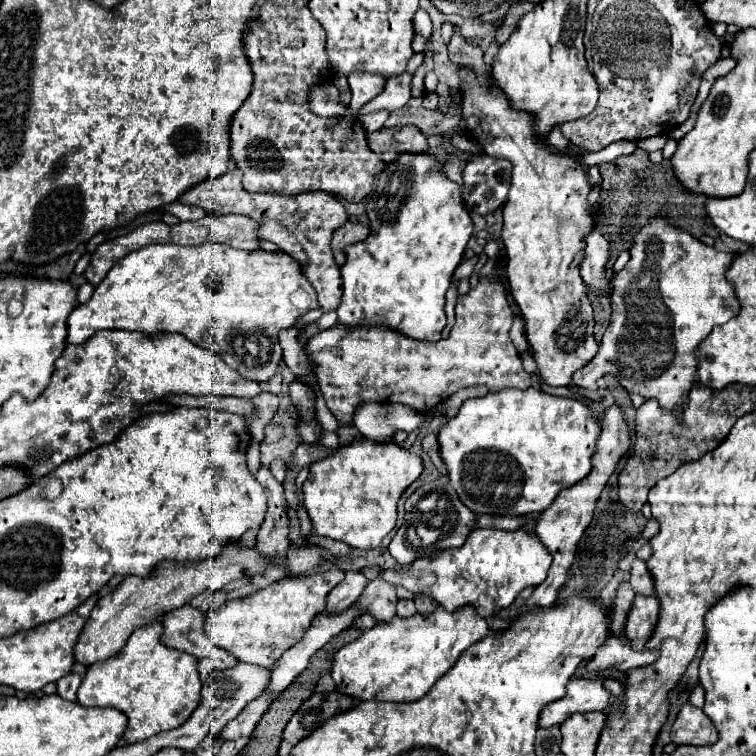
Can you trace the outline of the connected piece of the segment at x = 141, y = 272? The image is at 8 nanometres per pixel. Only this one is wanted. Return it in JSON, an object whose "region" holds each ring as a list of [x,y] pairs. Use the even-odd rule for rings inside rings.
{"region":[[[206,242],[196,246],[152,244],[118,260],[96,286],[92,298],[68,316],[68,342],[82,344],[98,330],[138,330],[144,334],[178,332],[190,342],[216,352],[232,370],[248,380],[270,380],[282,358],[278,332],[290,328],[302,314],[318,308],[316,290],[304,276],[300,264],[286,252],[239,250],[227,244]],[[206,332],[214,338],[208,342]]]}

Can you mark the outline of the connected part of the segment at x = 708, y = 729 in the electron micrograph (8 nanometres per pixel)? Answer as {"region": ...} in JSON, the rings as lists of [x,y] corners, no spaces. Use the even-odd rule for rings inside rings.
{"region":[[[684,704],[672,724],[672,742],[674,744],[712,744],[718,740],[718,732],[714,724],[708,720],[708,716],[692,706]]]}

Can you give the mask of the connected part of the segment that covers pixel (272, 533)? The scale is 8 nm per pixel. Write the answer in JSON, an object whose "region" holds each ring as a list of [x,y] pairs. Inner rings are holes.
{"region":[[[260,468],[256,474],[256,480],[264,486],[264,492],[268,496],[268,510],[264,524],[258,530],[256,546],[260,546],[262,554],[280,554],[288,550],[288,514],[286,514],[286,498],[284,498],[284,488],[276,478],[270,474],[268,468]]]}

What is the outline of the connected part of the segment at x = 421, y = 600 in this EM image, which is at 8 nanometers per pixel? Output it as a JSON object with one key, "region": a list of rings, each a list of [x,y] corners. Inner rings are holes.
{"region":[[[416,594],[416,596],[414,596],[414,604],[416,604],[416,608],[418,608],[420,614],[428,614],[428,612],[434,612],[434,608],[436,608],[438,602],[436,602],[432,596]]]}

